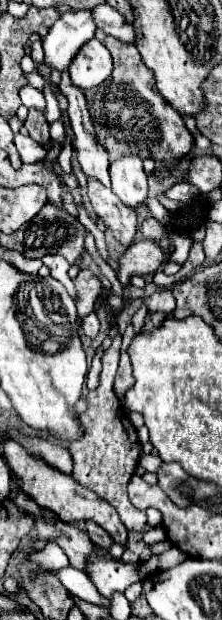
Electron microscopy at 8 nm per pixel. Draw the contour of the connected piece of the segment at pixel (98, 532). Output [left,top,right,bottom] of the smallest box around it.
[85,521,113,549]

